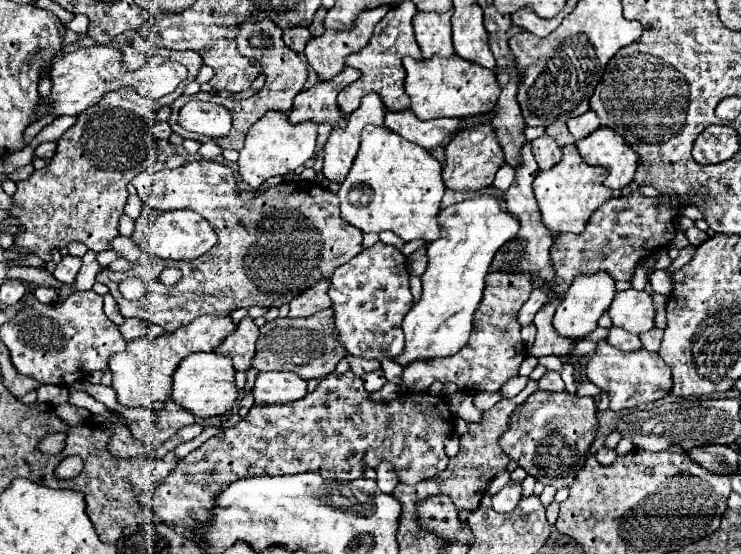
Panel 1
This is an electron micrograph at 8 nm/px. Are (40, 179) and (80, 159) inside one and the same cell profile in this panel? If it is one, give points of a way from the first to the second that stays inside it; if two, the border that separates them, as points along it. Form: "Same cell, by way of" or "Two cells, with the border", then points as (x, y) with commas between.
Same cell, by way of (66, 187)

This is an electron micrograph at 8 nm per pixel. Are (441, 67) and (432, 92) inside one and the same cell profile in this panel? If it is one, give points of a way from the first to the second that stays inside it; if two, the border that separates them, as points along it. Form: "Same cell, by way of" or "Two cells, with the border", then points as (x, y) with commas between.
Same cell, by way of (435, 80)

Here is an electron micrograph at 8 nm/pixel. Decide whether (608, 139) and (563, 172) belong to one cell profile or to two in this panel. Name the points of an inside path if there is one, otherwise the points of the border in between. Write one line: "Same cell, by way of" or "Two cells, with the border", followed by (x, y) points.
Two cells, with the border (576, 143), (581, 156), (587, 164), (602, 166), (608, 170), (605, 184), (612, 189)

